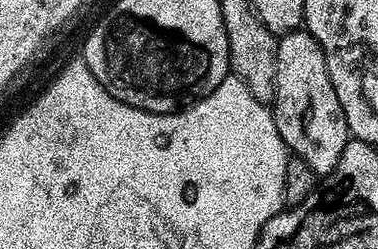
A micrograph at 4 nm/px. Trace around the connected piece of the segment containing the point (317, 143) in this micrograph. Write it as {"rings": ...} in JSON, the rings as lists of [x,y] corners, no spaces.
{"rings":[[[304,28],[277,37],[277,90],[271,108],[279,135],[290,154],[307,163],[315,174],[331,172],[351,134],[327,71],[325,53]]]}

